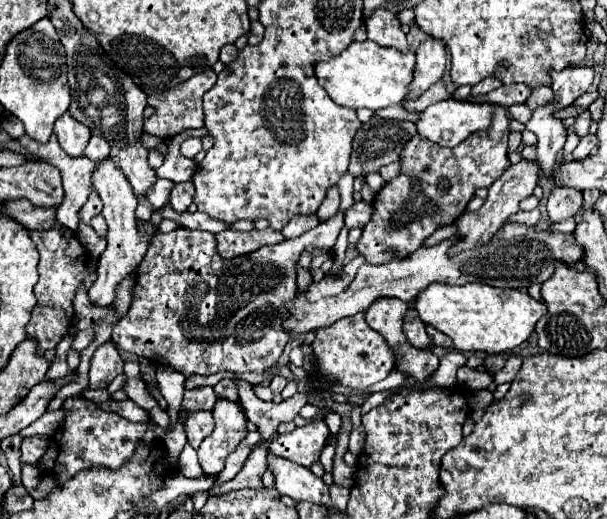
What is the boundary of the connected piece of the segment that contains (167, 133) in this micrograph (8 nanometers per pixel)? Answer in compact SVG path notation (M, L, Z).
M206 70L206 72L200 72L200 74L192 76L192 80L184 82L184 84L178 84L176 88L150 94L148 96L148 106L154 108L154 114L148 120L144 120L144 132L152 134L152 136L158 136L162 140L168 140L168 138L180 134L186 128L202 128L204 126L202 94L208 92L214 84L216 84L216 72Z

